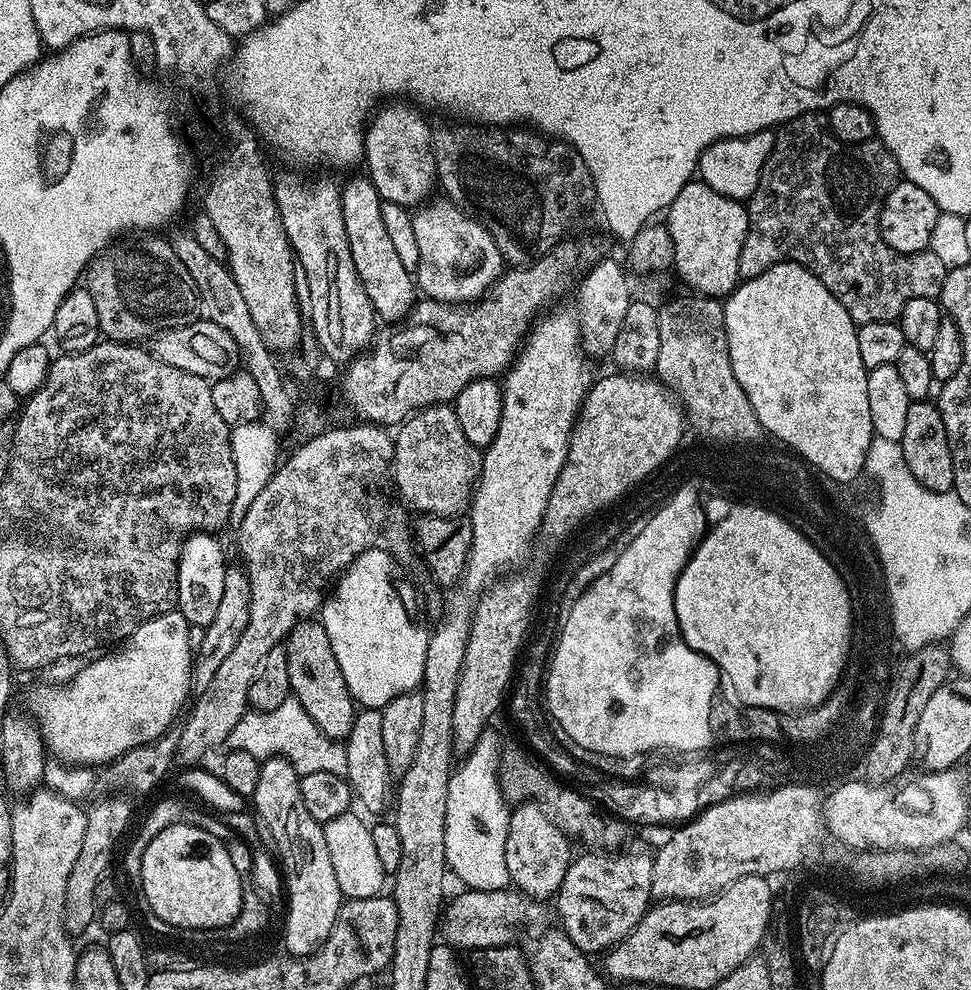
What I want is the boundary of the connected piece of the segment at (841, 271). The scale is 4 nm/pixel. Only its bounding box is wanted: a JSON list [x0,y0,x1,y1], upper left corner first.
[738,112,946,326]

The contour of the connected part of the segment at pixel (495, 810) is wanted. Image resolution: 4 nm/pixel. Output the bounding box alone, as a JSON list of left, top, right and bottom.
[446,730,510,892]

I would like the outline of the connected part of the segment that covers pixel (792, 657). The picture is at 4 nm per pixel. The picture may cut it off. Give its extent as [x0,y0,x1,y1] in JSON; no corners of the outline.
[676,503,844,711]

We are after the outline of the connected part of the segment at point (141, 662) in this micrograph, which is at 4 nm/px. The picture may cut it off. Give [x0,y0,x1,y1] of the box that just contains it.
[30,533,228,768]

